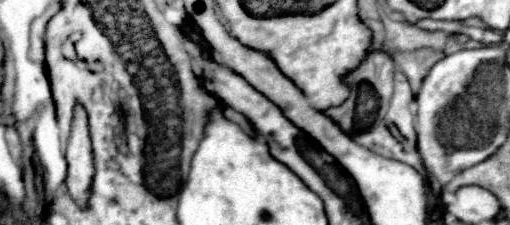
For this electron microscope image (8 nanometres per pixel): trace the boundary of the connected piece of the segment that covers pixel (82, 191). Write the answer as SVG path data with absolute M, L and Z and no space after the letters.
M82 104L74 106L74 118L68 138L68 178L66 186L80 208L86 208L86 202L92 196L92 180L94 180L94 156L88 128L88 114Z

